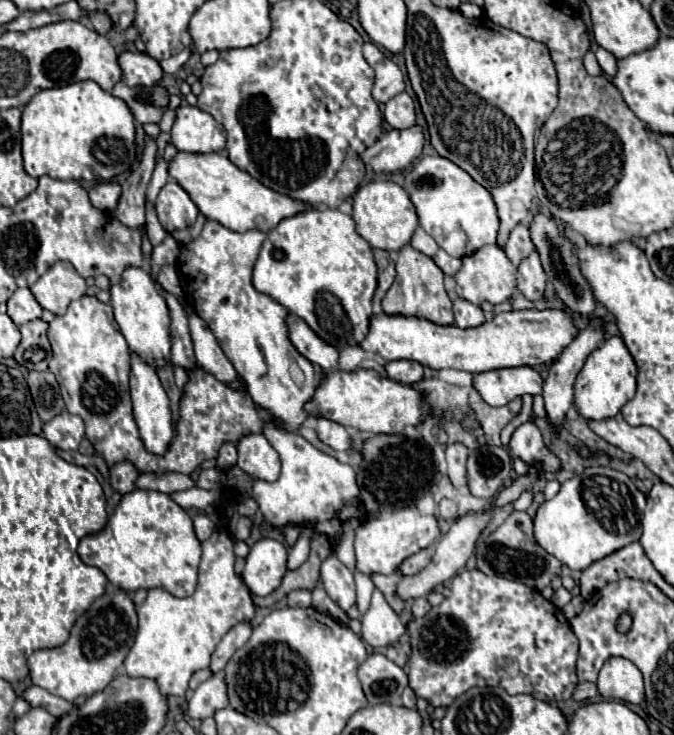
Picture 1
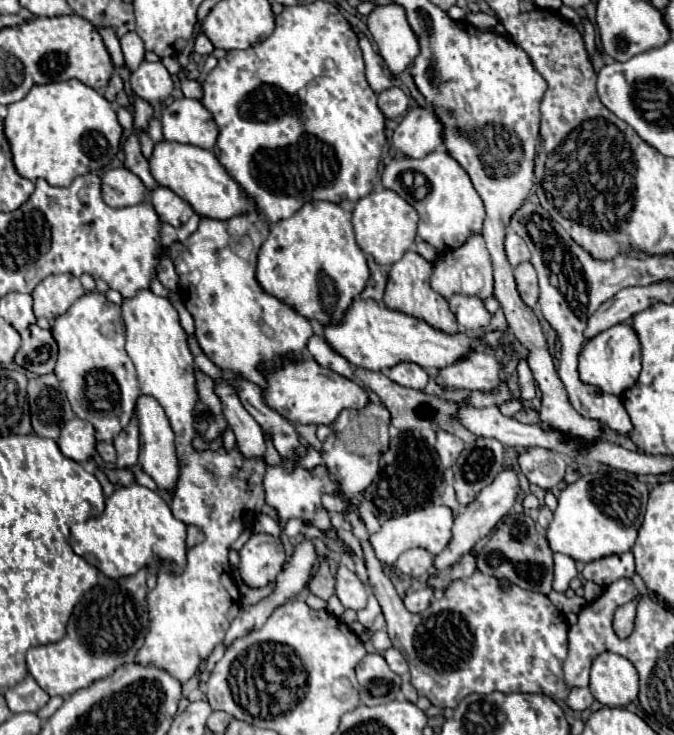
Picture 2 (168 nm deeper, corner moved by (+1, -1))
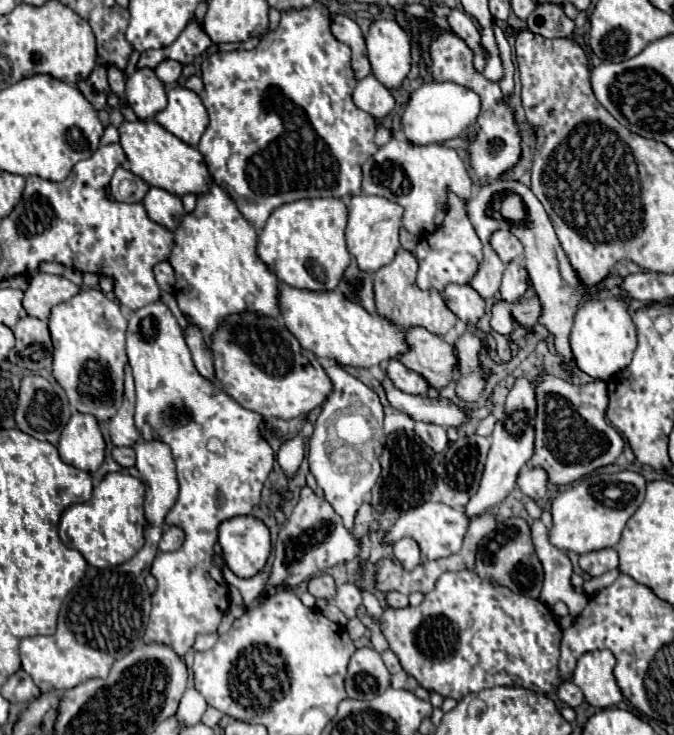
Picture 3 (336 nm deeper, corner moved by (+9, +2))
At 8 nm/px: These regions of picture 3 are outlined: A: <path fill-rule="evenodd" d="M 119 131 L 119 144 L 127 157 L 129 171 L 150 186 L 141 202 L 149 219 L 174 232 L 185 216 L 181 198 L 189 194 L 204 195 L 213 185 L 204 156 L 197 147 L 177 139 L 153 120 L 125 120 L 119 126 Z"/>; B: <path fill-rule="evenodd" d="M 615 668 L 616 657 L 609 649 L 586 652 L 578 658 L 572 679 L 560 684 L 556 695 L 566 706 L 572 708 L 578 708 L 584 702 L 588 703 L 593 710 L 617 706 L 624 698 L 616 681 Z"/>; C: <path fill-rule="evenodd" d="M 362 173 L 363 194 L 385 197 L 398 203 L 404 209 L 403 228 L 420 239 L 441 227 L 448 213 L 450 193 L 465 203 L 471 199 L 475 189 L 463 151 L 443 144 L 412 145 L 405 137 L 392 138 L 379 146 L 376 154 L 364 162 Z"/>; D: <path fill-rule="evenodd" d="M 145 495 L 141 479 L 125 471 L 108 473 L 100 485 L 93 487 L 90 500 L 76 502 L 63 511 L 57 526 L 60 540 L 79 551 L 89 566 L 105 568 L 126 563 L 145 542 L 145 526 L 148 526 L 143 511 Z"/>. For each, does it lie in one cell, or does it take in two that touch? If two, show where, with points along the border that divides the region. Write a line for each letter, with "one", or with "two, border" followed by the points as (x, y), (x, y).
A: two, border (150, 186), (159, 186), (181, 197)
B: two, border (571, 679), (581, 691), (585, 701)
C: one
D: one

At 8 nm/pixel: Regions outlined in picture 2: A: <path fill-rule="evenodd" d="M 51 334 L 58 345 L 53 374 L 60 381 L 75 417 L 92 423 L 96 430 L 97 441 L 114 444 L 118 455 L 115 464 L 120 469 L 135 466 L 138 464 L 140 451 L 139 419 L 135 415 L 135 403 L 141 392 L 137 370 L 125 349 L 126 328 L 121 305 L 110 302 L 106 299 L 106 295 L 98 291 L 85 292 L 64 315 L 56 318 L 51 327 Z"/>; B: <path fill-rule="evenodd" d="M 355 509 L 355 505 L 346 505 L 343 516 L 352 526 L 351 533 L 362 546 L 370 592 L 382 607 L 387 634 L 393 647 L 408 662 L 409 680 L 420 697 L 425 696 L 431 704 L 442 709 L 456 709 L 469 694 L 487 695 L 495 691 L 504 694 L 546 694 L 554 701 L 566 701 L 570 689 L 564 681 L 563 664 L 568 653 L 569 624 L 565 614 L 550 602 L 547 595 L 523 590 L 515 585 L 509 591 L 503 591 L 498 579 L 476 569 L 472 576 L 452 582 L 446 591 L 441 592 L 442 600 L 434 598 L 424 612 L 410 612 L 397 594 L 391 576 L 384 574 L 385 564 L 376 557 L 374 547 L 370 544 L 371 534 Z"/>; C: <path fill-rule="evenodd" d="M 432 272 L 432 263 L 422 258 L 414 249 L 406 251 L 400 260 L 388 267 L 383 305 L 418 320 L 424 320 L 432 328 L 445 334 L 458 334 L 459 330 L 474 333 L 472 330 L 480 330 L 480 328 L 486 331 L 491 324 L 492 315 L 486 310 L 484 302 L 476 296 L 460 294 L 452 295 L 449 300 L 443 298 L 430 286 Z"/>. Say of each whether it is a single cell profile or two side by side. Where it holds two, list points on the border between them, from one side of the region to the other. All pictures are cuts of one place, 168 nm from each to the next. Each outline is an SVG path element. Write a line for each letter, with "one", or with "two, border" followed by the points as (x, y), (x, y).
A: two, border (134, 415), (113, 438), (113, 442)
B: one
C: two, border (448, 300), (449, 309), (460, 329)

